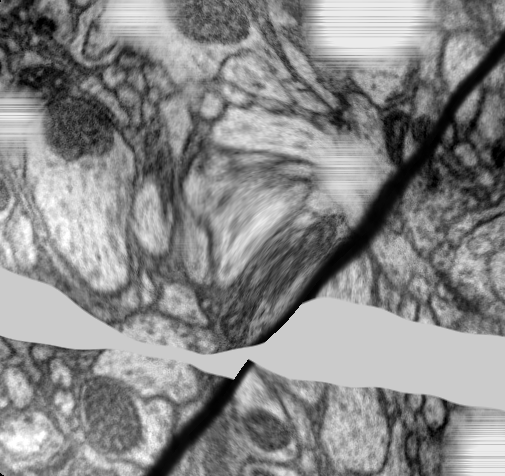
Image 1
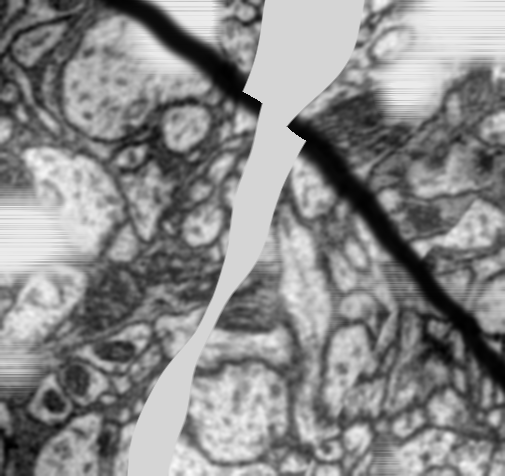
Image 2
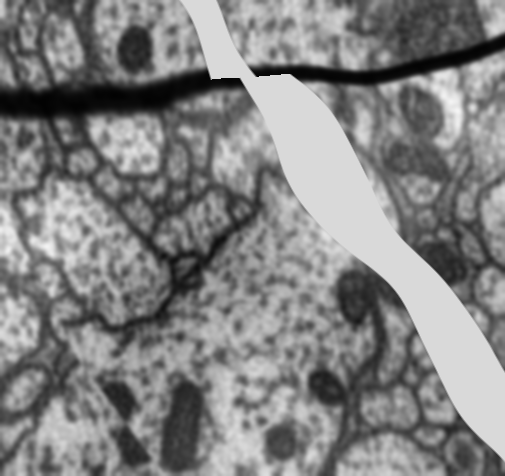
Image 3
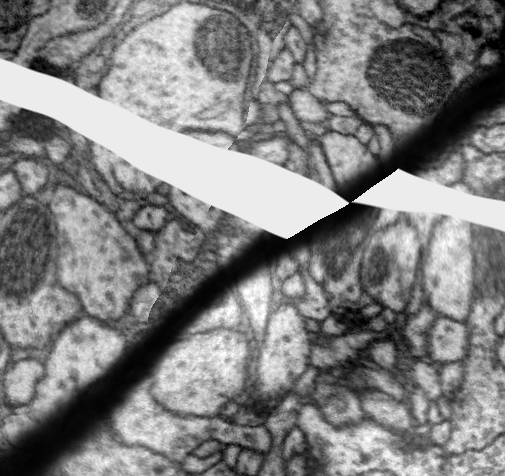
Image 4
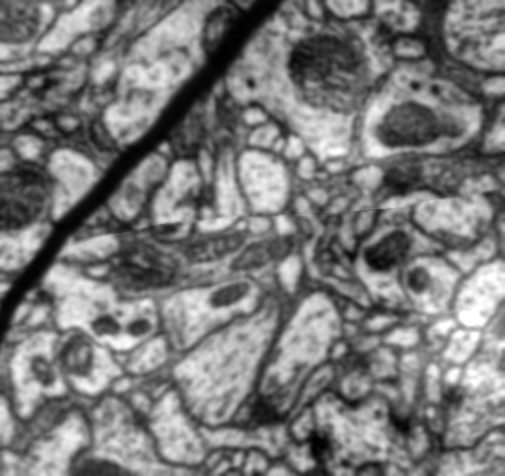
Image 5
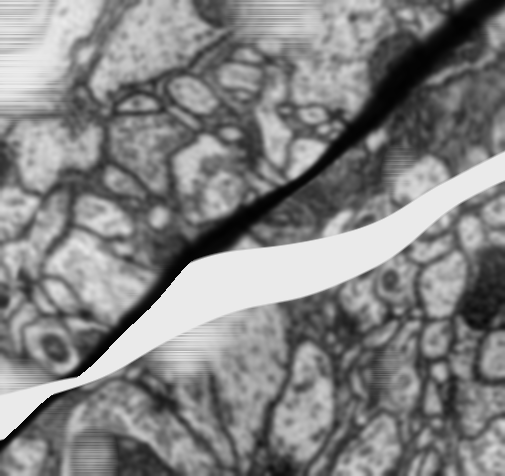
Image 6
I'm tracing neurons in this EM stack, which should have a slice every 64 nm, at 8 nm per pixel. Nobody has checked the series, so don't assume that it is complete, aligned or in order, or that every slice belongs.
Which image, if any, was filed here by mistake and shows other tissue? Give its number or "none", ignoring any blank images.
3

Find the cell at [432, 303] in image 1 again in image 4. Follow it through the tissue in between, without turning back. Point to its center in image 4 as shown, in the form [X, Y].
[295, 443]

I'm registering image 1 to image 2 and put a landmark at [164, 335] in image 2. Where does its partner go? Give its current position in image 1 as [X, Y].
[276, 382]

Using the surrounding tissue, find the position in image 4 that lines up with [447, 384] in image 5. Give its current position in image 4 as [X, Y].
[443, 385]

